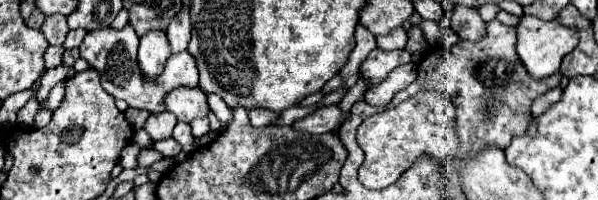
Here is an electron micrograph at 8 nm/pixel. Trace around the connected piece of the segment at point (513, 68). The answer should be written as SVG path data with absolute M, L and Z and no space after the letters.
M491 20L487 26L489 34L481 42L461 40L457 46L437 46L425 54L419 64L419 74L413 84L397 92L387 108L395 106L421 90L439 90L453 102L455 108L455 130L461 142L461 154L479 154L485 146L497 146L505 150L513 134L525 134L529 126L531 104L537 96L559 86L561 72L549 78L529 78L525 66L515 52L517 30Z

